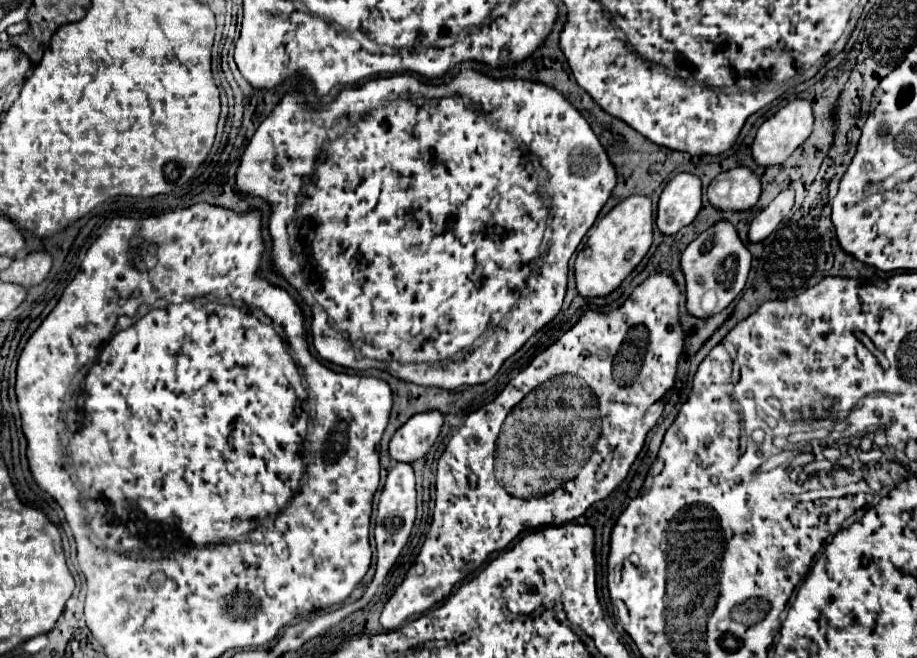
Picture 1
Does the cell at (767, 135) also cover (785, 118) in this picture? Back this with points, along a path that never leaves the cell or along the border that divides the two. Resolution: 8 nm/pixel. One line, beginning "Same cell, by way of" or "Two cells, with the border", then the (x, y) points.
Same cell, by way of (783, 131)

